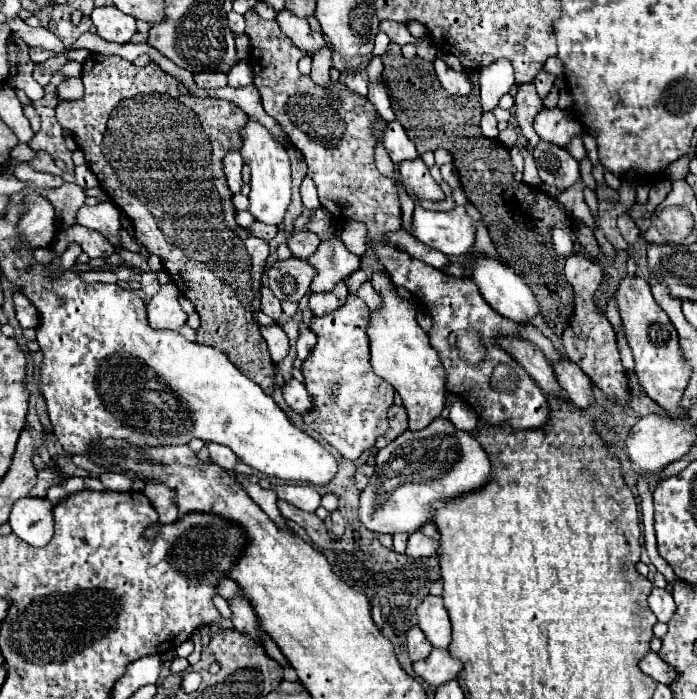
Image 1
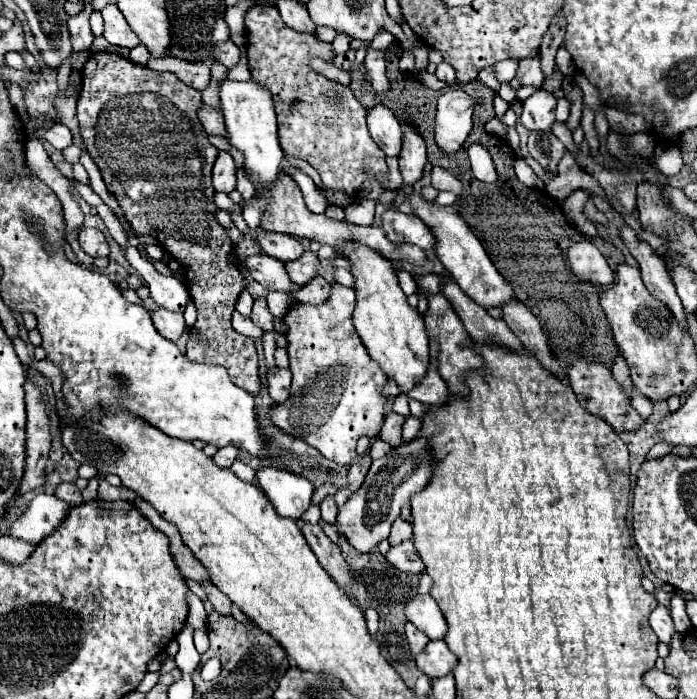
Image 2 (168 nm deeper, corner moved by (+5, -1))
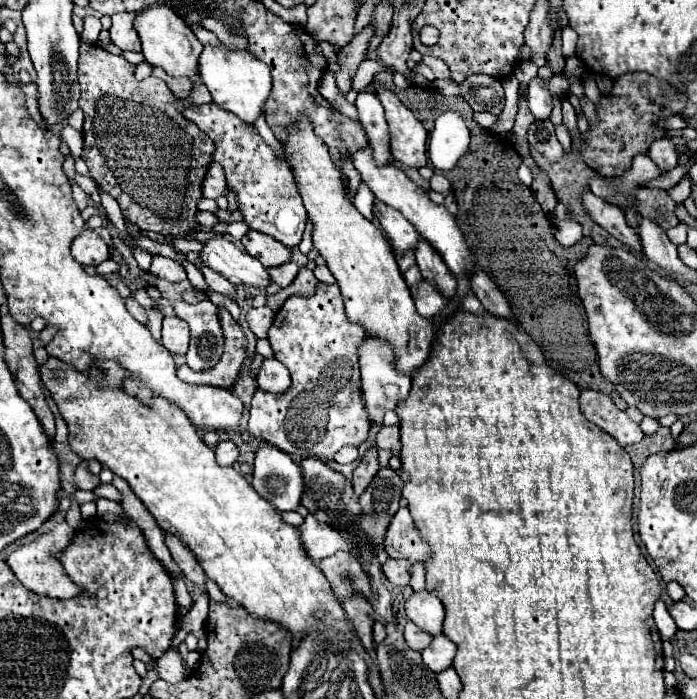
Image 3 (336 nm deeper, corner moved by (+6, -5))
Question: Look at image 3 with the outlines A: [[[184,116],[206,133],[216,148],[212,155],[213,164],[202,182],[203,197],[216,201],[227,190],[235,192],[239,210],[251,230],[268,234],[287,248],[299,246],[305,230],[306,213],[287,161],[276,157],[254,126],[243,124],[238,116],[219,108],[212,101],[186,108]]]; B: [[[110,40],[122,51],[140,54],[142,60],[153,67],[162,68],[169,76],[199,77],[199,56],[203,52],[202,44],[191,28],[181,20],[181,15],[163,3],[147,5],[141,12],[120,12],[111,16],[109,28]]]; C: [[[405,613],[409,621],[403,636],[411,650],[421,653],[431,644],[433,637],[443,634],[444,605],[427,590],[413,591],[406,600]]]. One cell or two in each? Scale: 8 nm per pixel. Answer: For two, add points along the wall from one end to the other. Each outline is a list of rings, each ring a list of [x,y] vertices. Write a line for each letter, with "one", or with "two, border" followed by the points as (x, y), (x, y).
A: two, border (213, 163), (217, 162), (221, 165), (228, 189)
B: two, border (135, 13), (132, 24), (140, 43), (140, 53)
C: two, border (409, 621), (413, 621), (432, 637)

